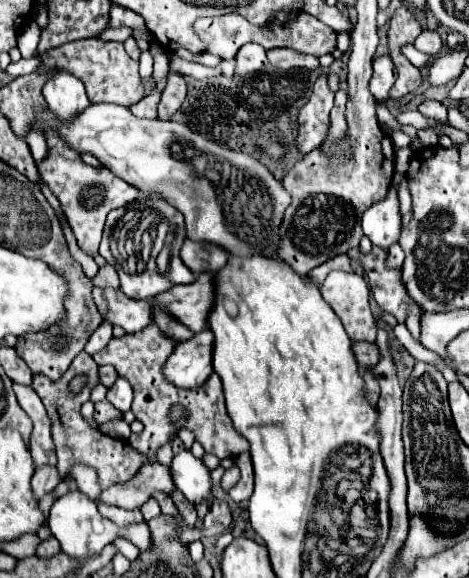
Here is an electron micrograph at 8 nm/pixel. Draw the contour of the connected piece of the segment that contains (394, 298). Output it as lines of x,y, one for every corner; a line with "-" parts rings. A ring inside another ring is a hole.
373,246
371,254
361,256
357,248
353,248
351,252
347,252
351,258
361,260
373,298
375,302
381,306
383,312
393,314
397,318
397,322
405,322
405,310
409,304
409,294
401,282
401,270
387,270
385,268
385,258
387,258
387,250

